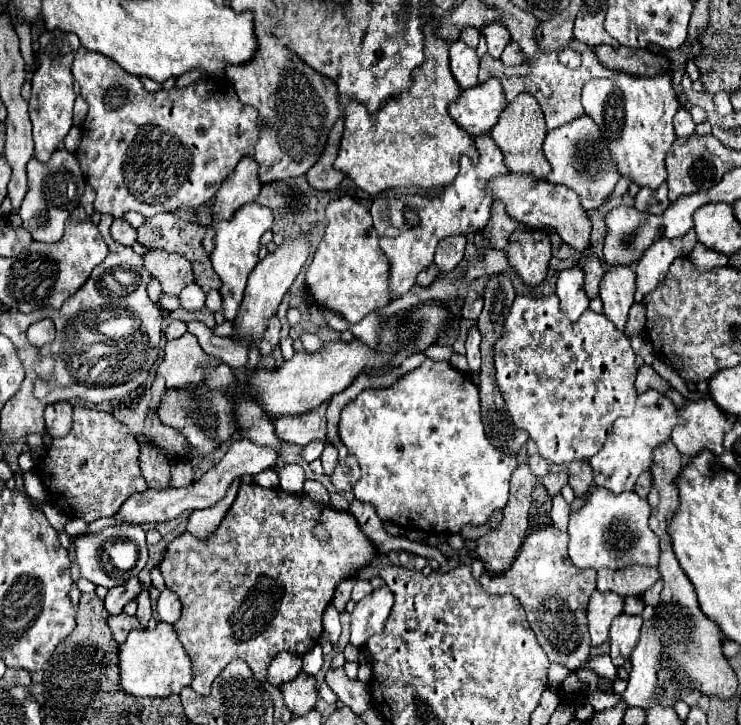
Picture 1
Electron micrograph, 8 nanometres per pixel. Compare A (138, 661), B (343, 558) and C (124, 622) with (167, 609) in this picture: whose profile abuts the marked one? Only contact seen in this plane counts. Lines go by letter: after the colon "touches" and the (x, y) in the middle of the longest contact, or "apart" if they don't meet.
A: touches (165, 622)
B: touches (179, 600)
C: apart

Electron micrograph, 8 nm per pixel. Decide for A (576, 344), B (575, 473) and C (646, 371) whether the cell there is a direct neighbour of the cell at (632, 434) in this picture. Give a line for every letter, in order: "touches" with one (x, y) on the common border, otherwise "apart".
A: touches (612, 428)
B: touches (592, 471)
C: touches (653, 390)

